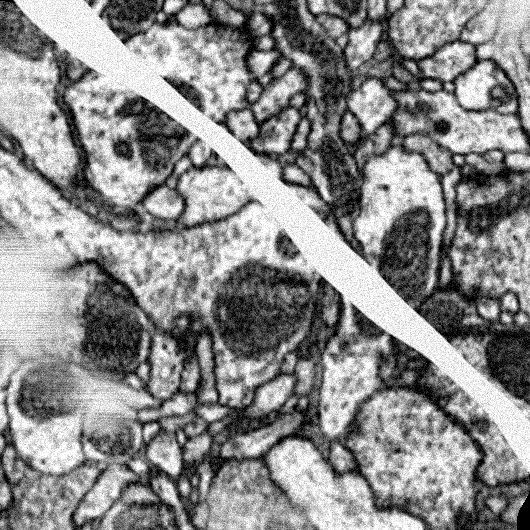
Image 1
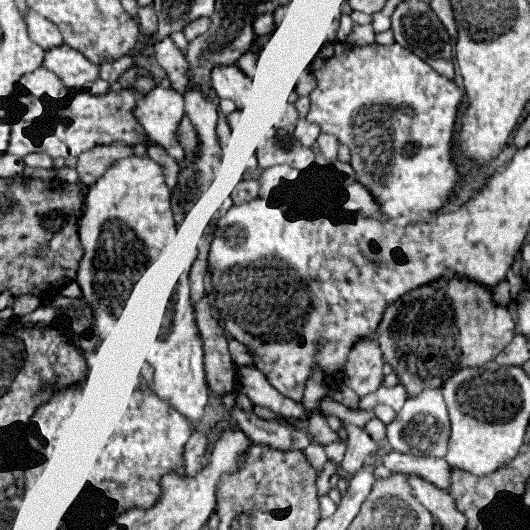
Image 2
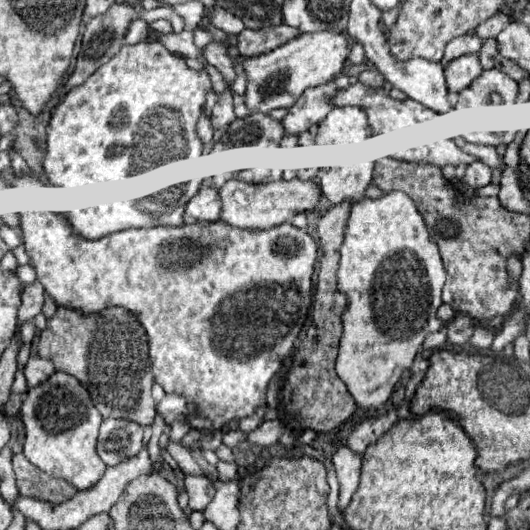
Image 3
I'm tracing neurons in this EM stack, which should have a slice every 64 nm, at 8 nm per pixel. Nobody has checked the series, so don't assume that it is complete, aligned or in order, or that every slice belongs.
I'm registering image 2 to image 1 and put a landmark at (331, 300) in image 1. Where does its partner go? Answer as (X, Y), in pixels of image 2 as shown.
(194, 290)

